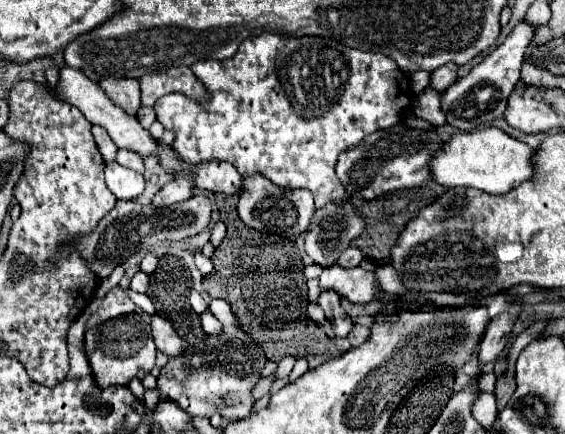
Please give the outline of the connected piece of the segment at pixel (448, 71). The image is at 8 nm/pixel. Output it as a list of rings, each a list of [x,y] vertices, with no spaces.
[[[447,63],[447,65],[443,65],[443,67],[439,67],[439,69],[435,69],[433,73],[431,73],[431,83],[429,83],[429,87],[433,89],[433,91],[445,91],[453,81],[457,79],[457,65],[455,63]]]

